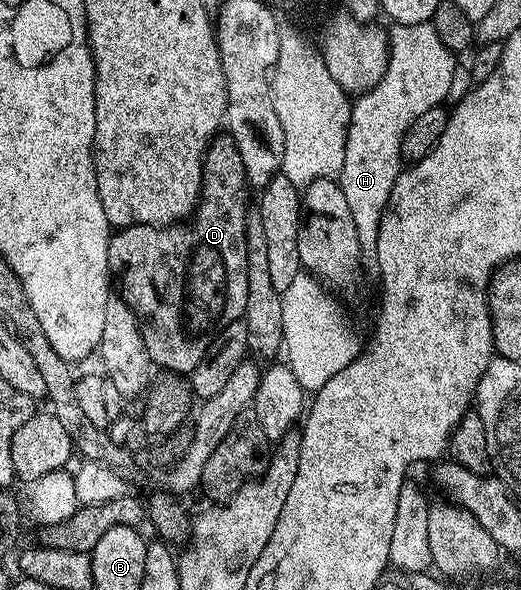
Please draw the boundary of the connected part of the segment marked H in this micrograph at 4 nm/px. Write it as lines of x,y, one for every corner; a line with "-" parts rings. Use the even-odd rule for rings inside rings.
432,22
428,23
416,23
415,25
407,25
406,23
393,23
388,28
387,34
389,36
389,64
387,65
386,71
383,73
382,79
385,83
378,81
381,87
374,85
369,92
358,94
356,98
352,100
352,107
350,109
350,127
347,129
346,139
346,157
343,160
343,167
339,174
339,182
343,189
343,197
347,197
347,206
351,208
351,217
355,217
355,229
359,233
359,245
361,246
362,252
373,253
377,250
377,234
379,233
379,225
381,224
381,218
385,212
385,206
387,201
391,197
391,189
395,185
395,181
399,178
403,170
403,160
401,158
401,142
403,137
407,133
409,123
415,121
415,117
423,117
423,113
427,113
427,109
432,107
442,106
446,101
445,98
449,95
449,90
453,87
453,78
457,75
457,63
455,60
454,52
447,49
447,45
443,45
443,41
439,41
439,33
435,33

